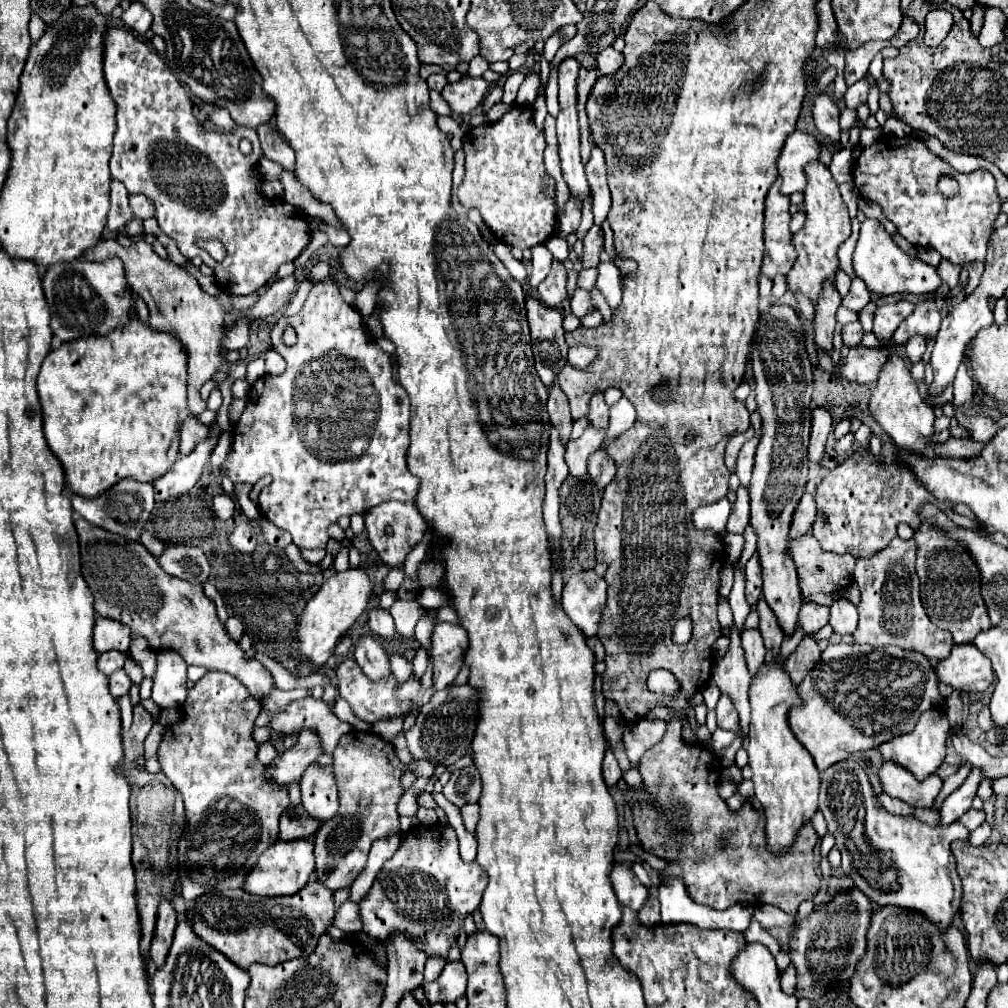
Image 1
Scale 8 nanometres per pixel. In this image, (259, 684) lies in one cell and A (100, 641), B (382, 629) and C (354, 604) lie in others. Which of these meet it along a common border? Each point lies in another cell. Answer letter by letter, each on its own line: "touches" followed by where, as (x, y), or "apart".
A: touches (118, 621)
B: apart
C: apart

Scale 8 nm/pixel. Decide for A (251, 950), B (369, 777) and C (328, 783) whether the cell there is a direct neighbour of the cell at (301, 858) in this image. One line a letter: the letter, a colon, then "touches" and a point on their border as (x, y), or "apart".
A: touches (279, 895)
B: touches (314, 857)
C: apart

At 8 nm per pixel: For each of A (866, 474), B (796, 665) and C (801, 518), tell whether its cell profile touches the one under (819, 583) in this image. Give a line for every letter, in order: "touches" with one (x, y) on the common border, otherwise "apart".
A: touches (829, 551)
B: apart
C: touches (799, 536)

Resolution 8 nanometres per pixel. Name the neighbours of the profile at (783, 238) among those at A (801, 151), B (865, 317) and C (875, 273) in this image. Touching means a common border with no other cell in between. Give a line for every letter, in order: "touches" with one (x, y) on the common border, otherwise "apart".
A: touches (779, 189)
B: apart
C: apart

